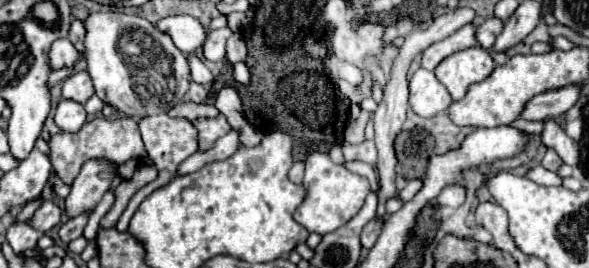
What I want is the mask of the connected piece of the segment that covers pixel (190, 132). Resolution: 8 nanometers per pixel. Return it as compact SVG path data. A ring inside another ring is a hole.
M158 114L158 116L142 118L142 120L138 122L138 126L140 126L140 134L142 134L142 140L144 140L144 146L146 146L146 156L148 156L148 160L158 168L158 178L156 178L154 182L146 184L144 188L140 188L140 190L132 196L128 208L124 210L124 214L120 216L120 220L118 220L118 224L116 224L116 228L118 228L120 232L124 232L124 230L128 228L130 218L134 216L134 212L138 210L138 206L142 204L142 200L146 200L154 190L158 190L158 188L162 188L164 184L168 184L168 182L178 174L178 166L198 150L198 130L196 130L196 126L194 126L190 120L172 118L172 116L168 116L168 114Z

